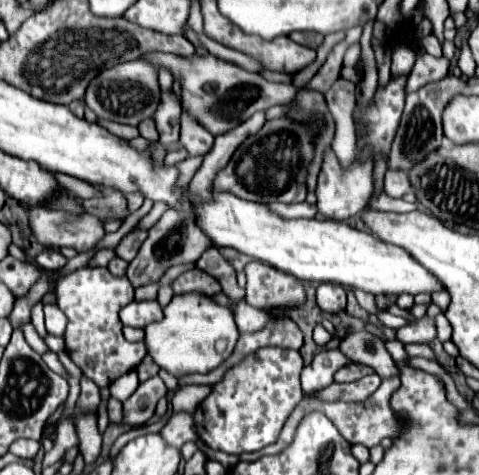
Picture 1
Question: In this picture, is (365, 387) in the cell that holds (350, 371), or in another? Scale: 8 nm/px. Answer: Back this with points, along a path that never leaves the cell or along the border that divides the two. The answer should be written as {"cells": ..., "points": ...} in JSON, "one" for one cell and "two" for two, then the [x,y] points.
{"cells":"two","points":[[335,381],[339,383],[353,382],[354,380],[360,380],[360,378],[363,378],[364,376],[369,376],[375,373]]}

